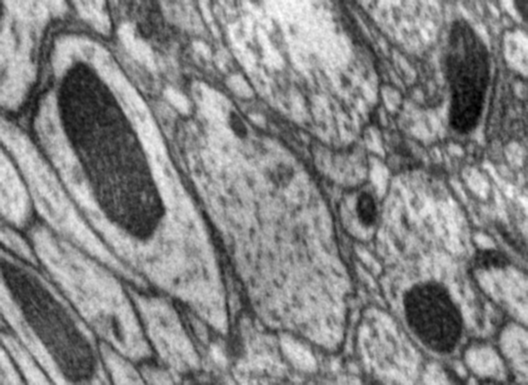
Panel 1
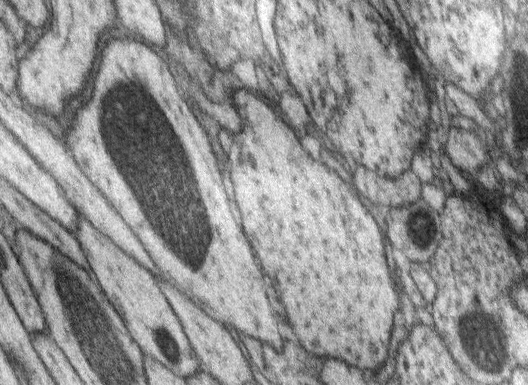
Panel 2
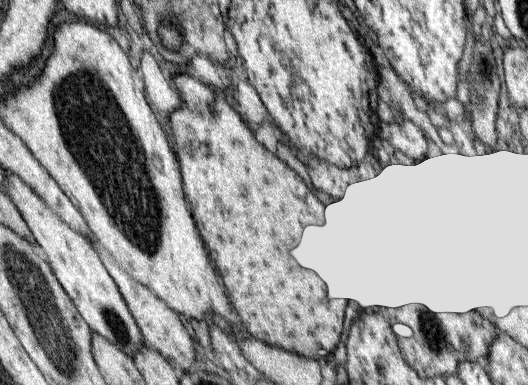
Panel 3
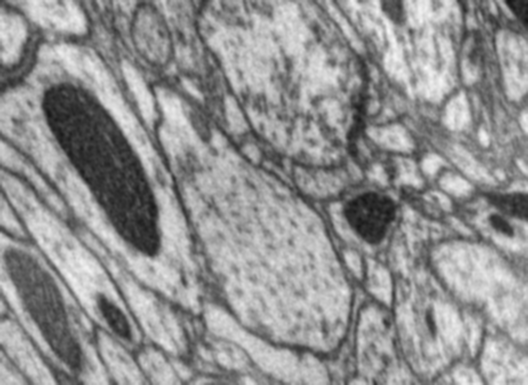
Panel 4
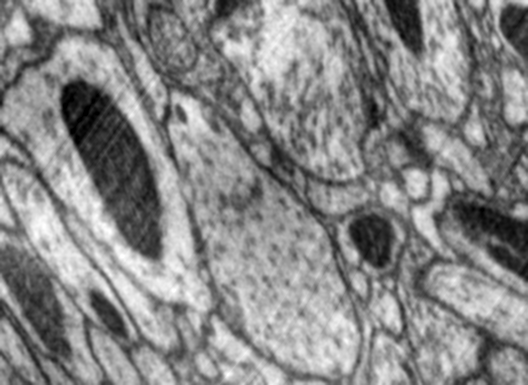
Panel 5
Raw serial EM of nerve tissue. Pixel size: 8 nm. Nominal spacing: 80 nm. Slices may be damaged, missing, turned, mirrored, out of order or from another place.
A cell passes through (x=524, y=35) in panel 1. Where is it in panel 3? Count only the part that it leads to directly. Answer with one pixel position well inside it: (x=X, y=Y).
(x=523, y=70)

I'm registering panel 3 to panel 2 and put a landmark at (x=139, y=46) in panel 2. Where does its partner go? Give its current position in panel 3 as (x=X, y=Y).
(x=91, y=28)

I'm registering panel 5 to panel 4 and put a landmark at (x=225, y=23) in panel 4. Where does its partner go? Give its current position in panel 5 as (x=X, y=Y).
(x=243, y=23)

